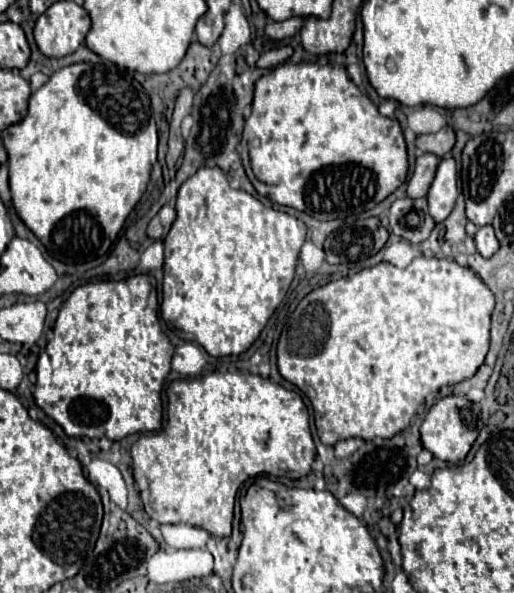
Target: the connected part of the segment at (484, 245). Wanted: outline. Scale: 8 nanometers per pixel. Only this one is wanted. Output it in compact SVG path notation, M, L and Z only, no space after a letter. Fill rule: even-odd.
M482 226L478 228L476 236L474 236L476 248L484 258L490 258L494 252L498 252L498 240L494 236L494 228L492 226Z

